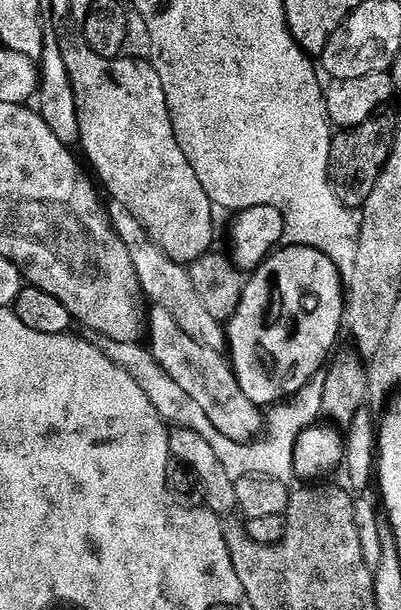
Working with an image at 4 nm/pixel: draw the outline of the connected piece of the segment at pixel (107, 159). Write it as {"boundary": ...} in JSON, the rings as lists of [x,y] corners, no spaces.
{"boundary":[[[63,34],[55,45],[64,61],[62,70],[68,74],[71,82],[79,130],[78,146],[84,149],[89,162],[87,165],[90,170],[92,165],[91,173],[102,190],[104,185],[103,193],[108,193],[148,233],[148,238],[152,241],[149,243],[169,261],[190,264],[209,253],[213,249],[214,207],[206,192],[202,192],[202,186],[198,184],[198,178],[194,176],[194,170],[190,168],[174,136],[164,89],[151,61],[135,62],[132,58],[124,58],[125,56],[106,58],[90,46],[81,44],[75,34]]]}

